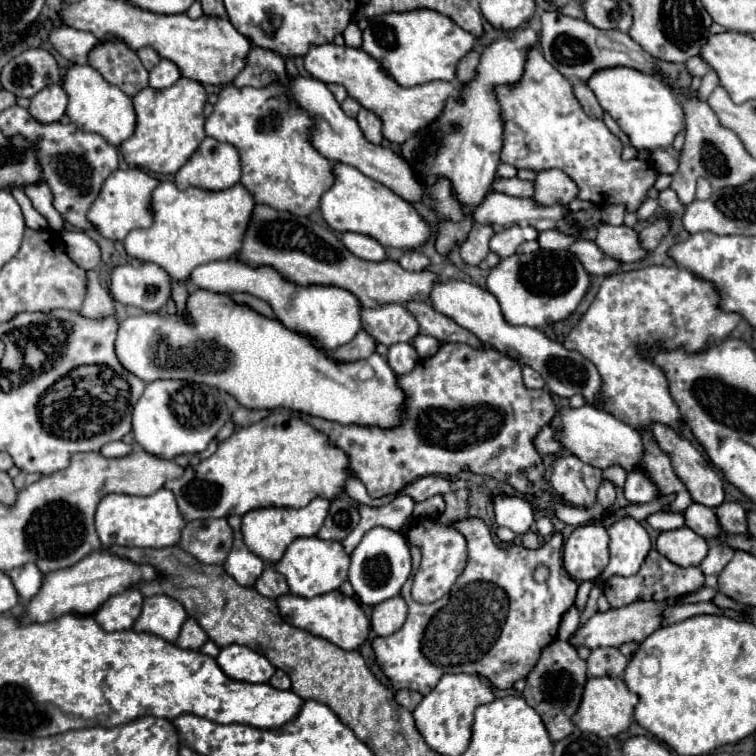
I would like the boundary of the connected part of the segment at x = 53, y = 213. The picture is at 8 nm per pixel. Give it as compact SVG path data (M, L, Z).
M35 182L35 184L27 184L23 190L29 196L29 200L33 202L33 206L47 218L51 230L59 232L63 228L63 218L59 216L59 212L51 204L53 196L51 196L49 186L45 182Z

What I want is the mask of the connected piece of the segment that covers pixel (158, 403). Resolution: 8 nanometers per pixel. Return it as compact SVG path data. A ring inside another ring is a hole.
M155 380L147 384L133 408L133 434L149 454L171 460L177 454L197 454L205 450L229 418L227 396L221 390L183 380Z

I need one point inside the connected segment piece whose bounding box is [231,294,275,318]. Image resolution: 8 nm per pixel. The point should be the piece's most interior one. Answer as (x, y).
(262, 307)

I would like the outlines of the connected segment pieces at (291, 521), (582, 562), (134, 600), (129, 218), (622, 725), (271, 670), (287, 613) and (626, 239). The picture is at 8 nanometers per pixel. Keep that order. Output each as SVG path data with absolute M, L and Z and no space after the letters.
M315 498L305 508L273 508L273 506L255 508L251 512L243 514L243 518L241 518L243 540L245 540L247 548L251 548L251 552L255 552L259 558L273 564L283 556L283 552L295 538L315 536L327 516L327 510L329 510L329 500L325 500L325 498Z
M577 526L563 544L563 566L571 578L585 582L595 580L609 564L609 534L603 526Z
M127 588L125 592L111 596L93 618L103 630L129 630L135 618L141 614L143 596L137 588Z
M127 168L127 170L115 170L103 184L107 202L109 206L119 214L119 216L103 216L103 190L95 204L89 210L89 220L97 226L99 234L111 240L125 240L125 236L135 230L135 228L149 228L153 224L151 216L151 194L159 186L159 180L151 174L147 174L141 168Z
M611 676L589 678L585 688L583 688L583 700L581 700L581 704L571 720L581 732L597 734L599 738L617 736L629 728L637 700L639 700L639 696L635 692L631 692L621 678L611 678Z
M241 644L225 646L217 656L217 664L229 678L241 682L269 682L275 674L275 666L263 654Z
M339 590L323 594L323 596L315 596L315 598L285 594L285 596L279 596L277 606L279 606L279 614L283 616L283 620L315 636L331 640L343 650L359 650L367 642L369 632L371 632L371 622L365 616L359 600L353 596L345 596Z
M601 224L597 228L597 238L595 244L611 258L621 260L621 262L639 262L647 256L643 252L643 246L639 244L639 234L637 230L629 226L609 226Z

